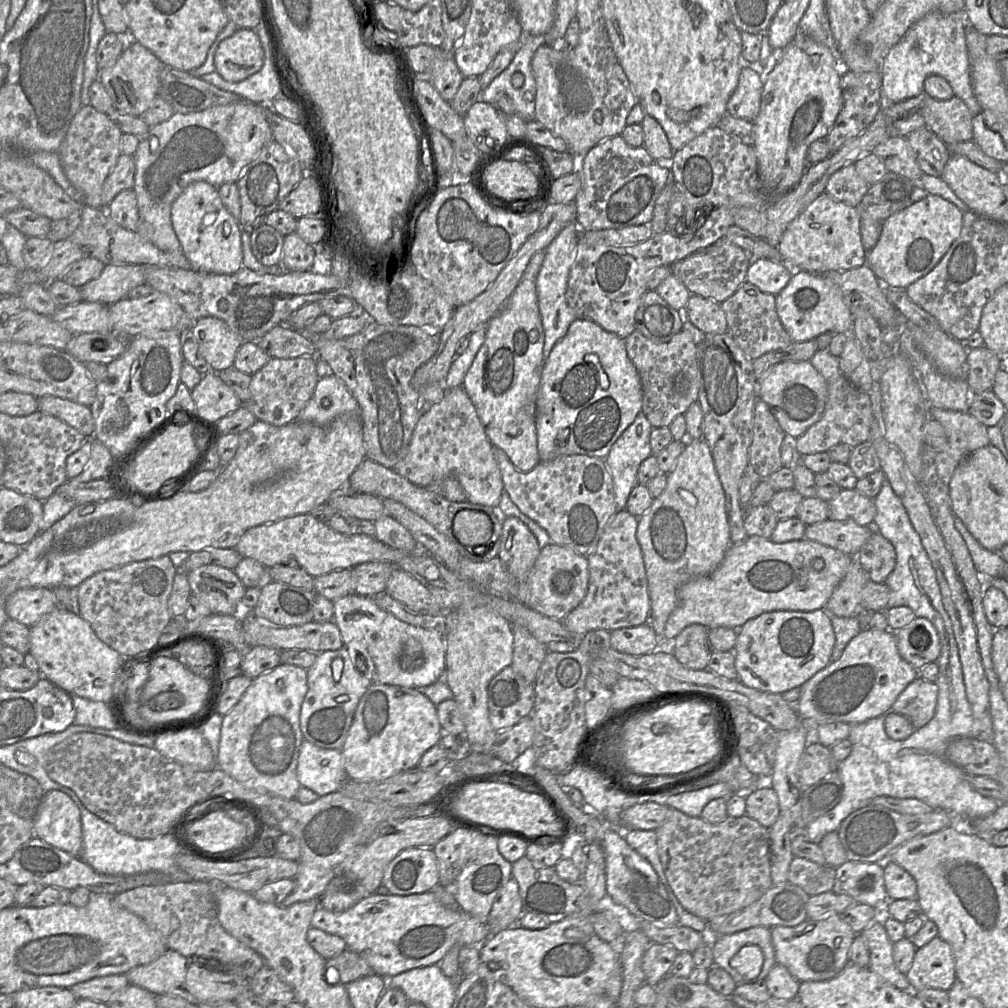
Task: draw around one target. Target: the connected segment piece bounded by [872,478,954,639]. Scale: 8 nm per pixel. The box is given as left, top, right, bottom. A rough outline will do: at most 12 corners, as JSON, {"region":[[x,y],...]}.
{"region":[[886,478],[872,526],[894,546],[888,608],[907,606],[951,637],[936,572]]}

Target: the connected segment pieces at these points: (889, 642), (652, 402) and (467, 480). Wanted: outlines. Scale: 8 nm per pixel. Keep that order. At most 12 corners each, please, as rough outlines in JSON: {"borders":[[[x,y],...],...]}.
{"borders":[[[866,627],[800,686],[802,721],[885,716],[919,671]],[[635,329],[625,342],[652,429],[698,400],[697,345]],[[462,386],[420,417],[392,469],[423,487],[454,477],[498,508],[502,474]]]}

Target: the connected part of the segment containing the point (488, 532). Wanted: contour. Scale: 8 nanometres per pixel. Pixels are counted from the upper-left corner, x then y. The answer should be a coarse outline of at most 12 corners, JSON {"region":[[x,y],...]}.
{"region":[[459,511],[453,532],[467,546],[486,544],[493,534],[488,514]]}

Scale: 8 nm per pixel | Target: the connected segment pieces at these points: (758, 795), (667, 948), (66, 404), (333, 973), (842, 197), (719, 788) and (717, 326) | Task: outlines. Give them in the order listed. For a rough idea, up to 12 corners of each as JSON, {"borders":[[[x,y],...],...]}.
{"borders":[[[754,788],[746,814],[770,828],[780,814],[775,790]],[[651,943],[643,957],[645,984],[657,985],[671,973],[679,951]],[[54,396],[37,399],[39,411],[87,438],[95,425],[89,407]],[[346,949],[326,961],[324,980],[343,984],[373,974]],[[852,164],[833,173],[825,191],[857,207],[869,187]],[[723,782],[649,801],[701,817],[713,799],[734,791]],[[691,295],[688,320],[705,334],[728,332],[721,303]]]}

